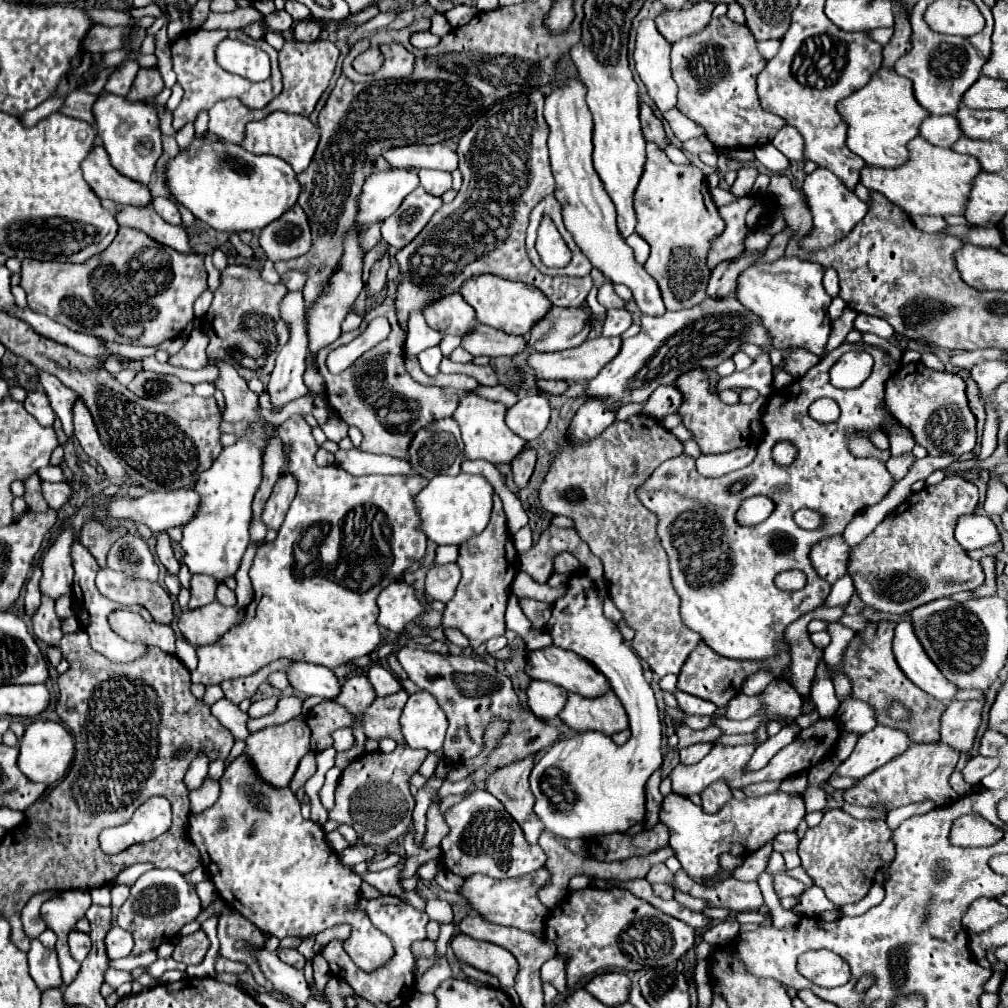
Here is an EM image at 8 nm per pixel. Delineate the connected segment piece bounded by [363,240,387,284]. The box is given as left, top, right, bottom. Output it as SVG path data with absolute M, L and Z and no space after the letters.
M379 240L369 252L367 252L367 256L363 258L363 284L367 282L367 278L369 278L369 272L371 272L371 268L373 268L373 264L375 262L379 262L381 258L383 258L383 254L385 254L385 250L387 250L387 244L383 242L383 240Z

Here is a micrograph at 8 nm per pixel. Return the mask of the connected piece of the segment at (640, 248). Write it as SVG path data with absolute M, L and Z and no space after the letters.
M631 234L631 236L627 238L627 244L635 250L635 260L637 260L639 264L645 264L645 260L647 260L647 256L649 256L649 244L647 244L639 234Z

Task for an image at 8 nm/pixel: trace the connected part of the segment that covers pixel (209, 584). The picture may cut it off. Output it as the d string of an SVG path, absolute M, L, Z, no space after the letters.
M193 574L191 578L191 602L189 608L201 608L207 606L215 600L215 590L219 582L213 576L203 576L203 574Z

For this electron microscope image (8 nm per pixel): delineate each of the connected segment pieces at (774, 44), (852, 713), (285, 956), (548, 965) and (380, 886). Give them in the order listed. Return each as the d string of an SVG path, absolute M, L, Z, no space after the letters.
M765 40L765 42L759 42L759 52L771 60L777 52L779 52L779 40Z
M841 702L837 714L839 714L837 718L841 718L839 724L845 730L855 730L855 732L863 734L863 732L867 732L867 730L877 726L875 712L865 702Z
M279 950L277 954L279 954L279 958L281 958L285 964L291 964L291 966L295 966L295 968L299 968L299 970L305 966L305 958L303 958L297 950Z
M551 958L543 964L541 968L541 982L543 984L551 984L557 988L557 992L565 994L567 988L567 980L565 980L565 960L563 958Z
M405 858L399 864L387 868L385 872L367 872L363 876L363 880L367 880L371 886L375 886L381 894L401 896L403 894L403 886L401 886L401 882L403 882L401 870L403 868L405 868Z

